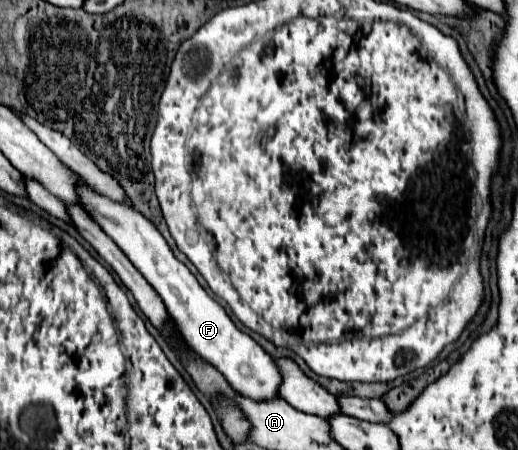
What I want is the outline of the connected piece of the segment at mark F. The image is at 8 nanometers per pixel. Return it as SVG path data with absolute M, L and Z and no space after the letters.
M78 177L78 203L82 205L82 201L90 205L90 213L94 213L94 221L102 227L102 231L108 233L108 237L126 253L126 257L130 257L130 261L146 277L146 281L154 285L166 309L170 309L170 315L174 317L176 325L182 329L182 335L190 343L190 347L200 353L210 365L214 365L238 393L256 401L278 397L280 373L272 357L250 335L242 333L230 321L224 307L214 301L196 281L190 269L176 259L154 223L142 217L142 213L138 213L132 205L118 205L118 201L106 201L106 197L94 193L94 189L90 189Z

